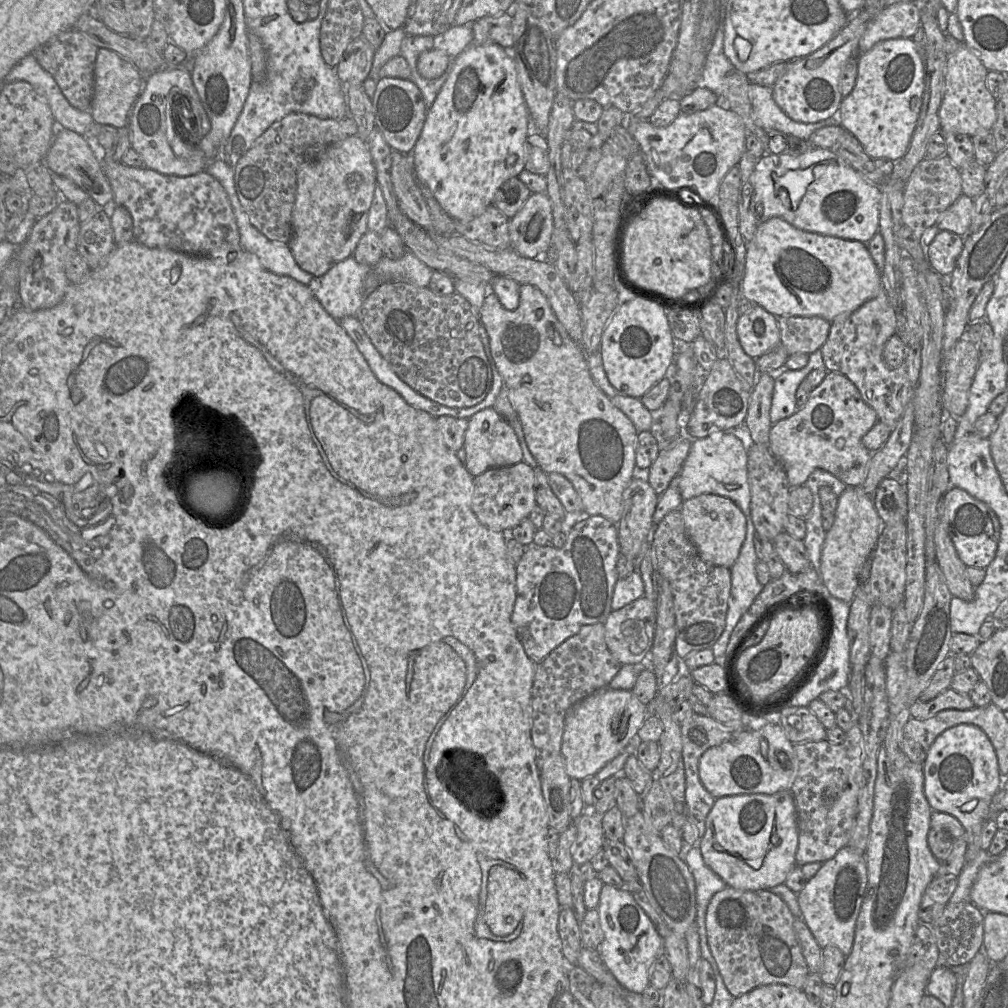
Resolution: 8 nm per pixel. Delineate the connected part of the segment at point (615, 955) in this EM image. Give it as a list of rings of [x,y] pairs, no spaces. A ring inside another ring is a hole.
[[[604,883],[597,910],[603,931],[598,953],[622,987],[641,994],[650,985],[650,971],[655,960],[664,952],[663,939],[633,895],[625,888],[619,889]]]

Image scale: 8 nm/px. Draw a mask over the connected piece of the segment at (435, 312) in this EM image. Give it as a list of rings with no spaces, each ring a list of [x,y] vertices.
[[[385,282],[364,298],[356,317],[362,324],[365,332],[371,339],[382,357],[389,363],[398,377],[411,388],[423,396],[449,408],[469,408],[482,402],[493,383],[491,364],[485,353],[483,343],[479,337],[480,319],[479,314],[474,313],[470,303],[460,294],[437,295],[429,287],[418,287],[407,282]]]

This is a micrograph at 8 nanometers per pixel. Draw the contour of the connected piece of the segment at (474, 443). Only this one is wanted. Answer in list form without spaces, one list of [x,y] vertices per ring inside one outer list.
[[[492,407],[477,412],[468,420],[463,449],[466,453],[464,465],[473,477],[489,469],[509,467],[523,461],[523,452],[515,432]]]

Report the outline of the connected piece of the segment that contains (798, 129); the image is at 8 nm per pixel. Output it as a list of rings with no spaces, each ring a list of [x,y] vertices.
[[[750,82],[750,101],[755,119],[760,120],[764,127],[776,129],[803,140],[824,126],[839,124],[839,110],[826,120],[815,123],[803,123],[791,119],[777,105],[773,97],[773,88]]]

